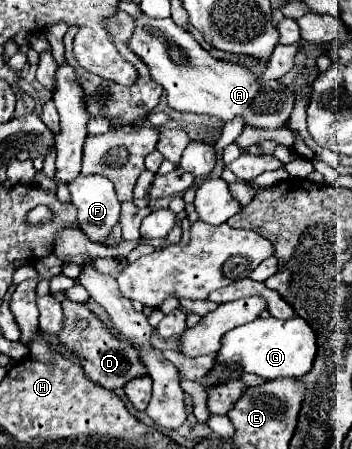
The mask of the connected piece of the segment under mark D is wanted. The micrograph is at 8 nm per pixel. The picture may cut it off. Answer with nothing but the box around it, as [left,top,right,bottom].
[53,292,147,390]

